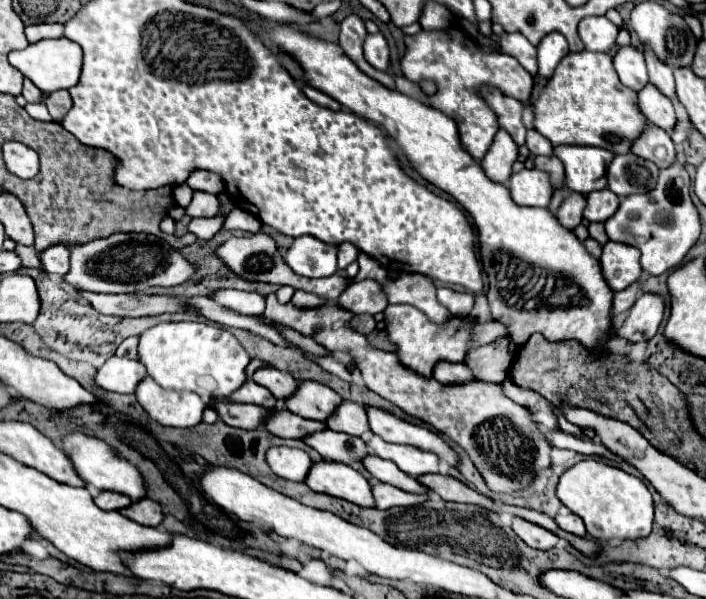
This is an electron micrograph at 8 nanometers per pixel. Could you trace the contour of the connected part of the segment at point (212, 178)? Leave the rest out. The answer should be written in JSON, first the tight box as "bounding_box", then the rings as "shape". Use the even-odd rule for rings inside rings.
{"bounding_box":[186,172,224,194],"shape":[[[192,172],[186,184],[196,192],[200,190],[200,192],[210,192],[210,194],[220,194],[224,190],[220,176],[212,172]]]}

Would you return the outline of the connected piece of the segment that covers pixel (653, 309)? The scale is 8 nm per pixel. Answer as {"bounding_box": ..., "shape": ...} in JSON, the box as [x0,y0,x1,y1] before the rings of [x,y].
{"bounding_box":[616,294,664,344],"shape":[[[642,294],[628,310],[624,324],[616,330],[616,336],[628,340],[628,344],[648,342],[664,318],[664,302],[656,294]]]}

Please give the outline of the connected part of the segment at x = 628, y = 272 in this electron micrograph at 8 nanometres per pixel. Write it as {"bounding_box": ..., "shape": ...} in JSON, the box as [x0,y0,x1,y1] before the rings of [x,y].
{"bounding_box":[600,242,642,292],"shape":[[[608,242],[602,248],[600,268],[604,274],[604,280],[608,282],[612,292],[620,292],[628,288],[628,284],[642,278],[640,268],[640,250],[616,242]]]}

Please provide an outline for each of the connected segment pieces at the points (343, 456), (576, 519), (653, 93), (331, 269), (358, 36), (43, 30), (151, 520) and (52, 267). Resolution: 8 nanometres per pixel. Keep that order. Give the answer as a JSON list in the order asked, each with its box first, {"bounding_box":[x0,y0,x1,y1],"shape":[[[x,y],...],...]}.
[{"bounding_box":[304,430,368,464],"shape":[[[322,430],[312,436],[306,436],[304,442],[318,454],[322,454],[326,460],[336,460],[344,464],[352,464],[360,460],[360,456],[368,454],[368,446],[360,438],[336,434],[332,430]]]},{"bounding_box":[556,510,586,536],"shape":[[[562,510],[558,516],[556,516],[556,522],[562,530],[570,532],[570,534],[576,534],[576,536],[584,536],[586,534],[586,528],[584,528],[584,522],[580,516],[572,514],[570,510]]]},{"bounding_box":[636,84,676,134],"shape":[[[652,84],[644,86],[638,92],[638,100],[636,100],[640,112],[646,116],[646,120],[658,128],[664,128],[668,134],[674,130],[676,126],[676,114],[674,114],[674,106],[672,102],[660,94]]]},{"bounding_box":[284,236,338,278],"shape":[[[300,236],[284,254],[284,262],[300,276],[324,278],[338,270],[336,252],[336,246],[322,244],[314,236]]]},{"bounding_box":[340,14,394,88],"shape":[[[350,14],[344,18],[342,26],[340,26],[340,46],[342,50],[346,52],[346,56],[370,78],[374,78],[376,82],[388,86],[388,88],[394,88],[394,80],[392,76],[388,76],[386,72],[380,72],[376,68],[372,68],[366,60],[364,60],[364,54],[362,54],[362,44],[364,44],[364,38],[366,38],[366,28],[364,28],[364,22],[360,16],[356,14]]]},{"bounding_box":[26,24,64,44],"shape":[[[34,24],[26,28],[26,38],[30,44],[46,38],[60,38],[64,32],[62,24]]]},{"bounding_box":[120,498,164,526],"shape":[[[142,498],[136,504],[120,510],[122,516],[142,524],[142,526],[160,526],[164,520],[164,512],[162,506],[158,502],[152,502],[150,498]]]},{"bounding_box":[40,246,68,276],"shape":[[[50,246],[48,250],[40,252],[40,262],[48,274],[62,276],[68,270],[68,248],[66,246]]]}]

